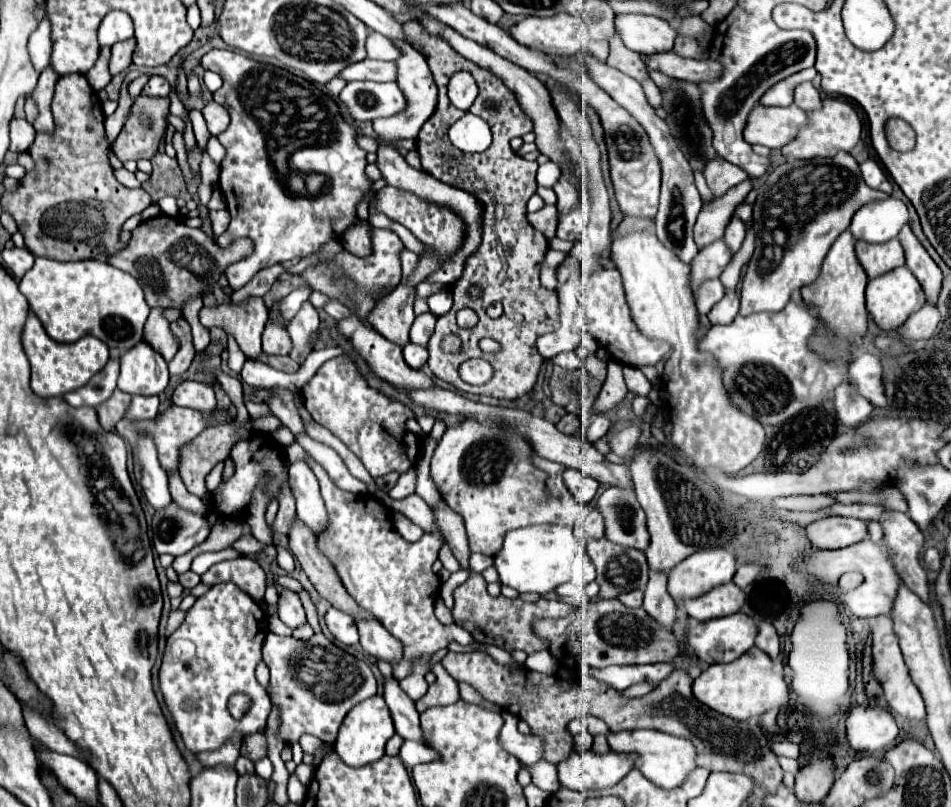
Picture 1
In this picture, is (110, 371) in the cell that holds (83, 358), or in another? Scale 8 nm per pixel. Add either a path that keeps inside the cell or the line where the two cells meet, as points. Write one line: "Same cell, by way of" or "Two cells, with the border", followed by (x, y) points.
Two cells, with the border (63, 397), (71, 391), (81, 390), (81, 387), (85, 387), (87, 383), (90, 383), (93, 375), (101, 371), (107, 365), (110, 358)

